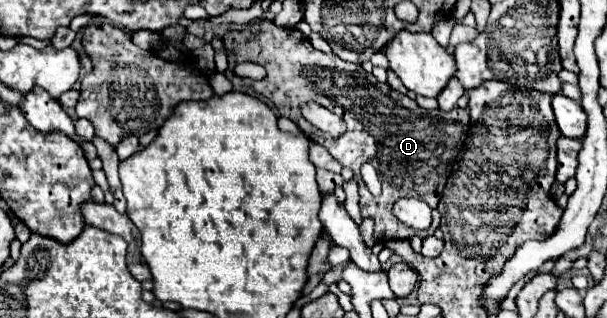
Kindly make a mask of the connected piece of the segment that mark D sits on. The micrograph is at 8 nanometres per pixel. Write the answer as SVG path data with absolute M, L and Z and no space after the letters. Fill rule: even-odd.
M268 19L256 21L242 31L228 31L224 35L224 45L228 49L226 75L232 81L240 81L240 77L234 73L238 63L258 63L266 69L266 77L262 81L246 79L246 85L266 95L274 105L300 107L302 103L318 103L344 119L348 127L346 133L340 137L330 137L316 133L316 129L310 127L310 123L302 117L300 109L278 109L278 115L292 119L308 139L324 145L342 167L352 169L360 191L360 211L364 219L370 217L376 223L376 241L410 239L412 235L418 235L416 229L406 227L392 215L392 205L400 197L414 197L430 203L430 207L436 209L452 165L466 141L466 109L422 109L416 101L390 89L388 83L376 81L376 77L364 71L360 65L340 61L336 55L320 53L298 29L278 27ZM254 29L260 29L258 35L254 35ZM362 163L372 163L378 171L382 195L372 197L368 193L360 177Z

